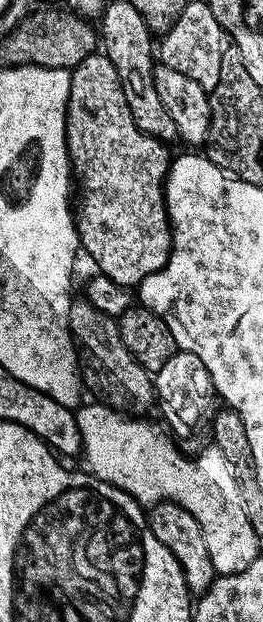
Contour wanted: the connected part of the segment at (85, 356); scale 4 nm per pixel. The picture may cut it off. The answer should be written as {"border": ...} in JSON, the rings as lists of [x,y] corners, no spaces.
{"border":[[[87,299],[73,300],[68,312],[68,328],[72,331],[72,342],[76,344],[76,355],[80,376],[85,390],[93,393],[102,405],[125,415],[144,415],[148,408],[157,404],[153,374],[141,367],[134,355],[126,351],[122,343],[120,327],[115,317],[108,317]]]}

